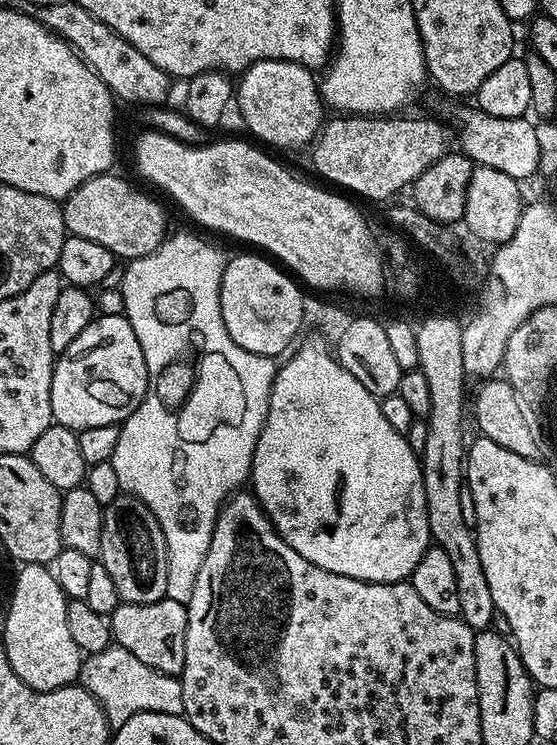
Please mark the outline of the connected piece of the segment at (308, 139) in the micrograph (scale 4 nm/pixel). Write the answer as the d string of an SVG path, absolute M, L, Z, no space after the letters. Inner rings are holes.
M289 60L254 62L245 72L239 73L234 104L240 107L240 116L245 126L257 136L255 139L261 145L273 144L276 148L311 145L326 119L326 105L320 99L320 86L313 69Z

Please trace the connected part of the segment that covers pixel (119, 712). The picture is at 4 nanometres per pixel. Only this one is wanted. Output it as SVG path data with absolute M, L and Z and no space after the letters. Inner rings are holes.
M115 642L109 644L106 650L98 650L83 657L78 683L81 688L94 694L94 698L106 714L109 725L112 726L118 726L126 722L126 718L143 712L175 716L184 714L179 679L146 666L146 662L138 662L138 658L130 654L130 650Z

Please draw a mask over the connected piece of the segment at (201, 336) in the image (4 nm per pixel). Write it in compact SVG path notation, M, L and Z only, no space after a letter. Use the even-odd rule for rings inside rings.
M188 232L169 235L161 242L155 252L139 256L136 260L127 261L124 268L120 288L100 290L94 296L94 308L102 316L127 316L130 326L134 330L134 338L138 338L138 346L142 346L146 358L148 371L148 392L142 398L138 410L134 410L119 425L118 447L112 455L112 465L118 474L121 493L136 496L152 511L154 518L158 518L158 526L162 526L162 534L166 538L168 551L168 573L166 574L167 599L187 606L194 594L194 582L198 582L198 570L202 570L202 562L206 562L206 550L210 550L210 538L214 534L216 519L225 500L233 492L243 489L249 483L252 475L252 459L254 446L260 437L264 419L268 413L270 390L276 377L277 361L270 356L250 354L250 350L242 350L230 334L226 334L226 322L222 322L222 306L220 305L220 283L224 273L226 256L223 256L208 240L199 240Z

